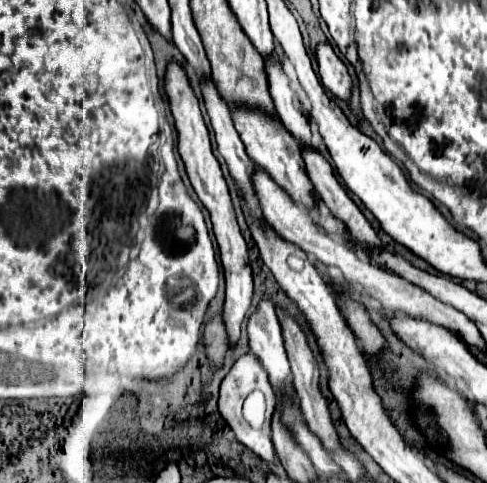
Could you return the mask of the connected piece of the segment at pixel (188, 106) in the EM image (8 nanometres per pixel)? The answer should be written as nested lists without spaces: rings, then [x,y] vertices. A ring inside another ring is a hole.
[[[170,62],[166,66],[166,76],[164,76],[164,90],[170,102],[170,112],[174,116],[174,126],[178,132],[178,152],[186,164],[186,174],[192,182],[192,188],[196,190],[200,202],[204,204],[204,208],[210,212],[210,220],[212,220],[212,230],[220,248],[220,260],[222,260],[222,268],[224,268],[224,278],[226,278],[226,304],[224,304],[224,322],[228,328],[228,336],[230,336],[230,344],[236,344],[240,338],[240,324],[250,308],[252,302],[252,270],[248,264],[248,248],[246,242],[240,234],[238,222],[236,222],[236,214],[234,214],[234,206],[230,200],[230,192],[226,186],[226,180],[222,176],[220,164],[216,160],[216,156],[212,154],[210,148],[210,136],[208,136],[208,128],[202,120],[200,114],[200,106],[198,106],[198,98],[188,82],[188,76],[182,68],[180,62]]]

